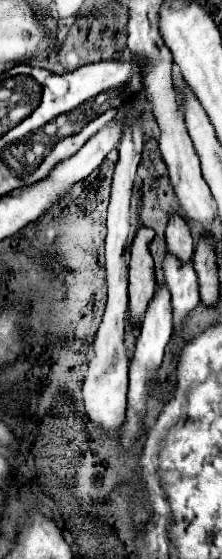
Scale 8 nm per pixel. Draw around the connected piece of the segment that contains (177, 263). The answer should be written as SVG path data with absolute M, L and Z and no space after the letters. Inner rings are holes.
M170 252L164 258L164 276L166 286L172 294L172 308L174 308L174 326L178 328L182 320L200 304L198 296L198 280L192 262L184 264L182 260L176 260Z

